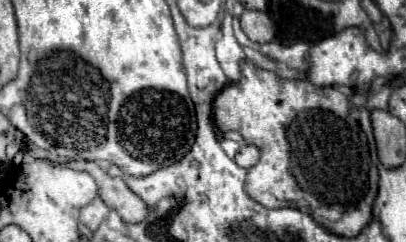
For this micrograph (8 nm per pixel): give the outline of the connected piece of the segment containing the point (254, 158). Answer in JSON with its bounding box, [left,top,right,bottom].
[234,143,260,167]

